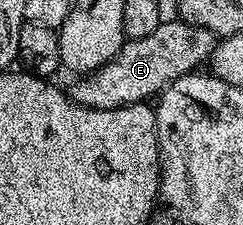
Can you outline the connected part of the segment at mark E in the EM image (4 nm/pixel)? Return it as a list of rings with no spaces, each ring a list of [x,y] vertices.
[[[180,18],[173,19],[167,19],[156,30],[156,34],[148,34],[148,38],[126,40],[122,49],[107,64],[100,66],[95,72],[79,75],[75,79],[78,81],[68,88],[71,101],[81,108],[100,110],[140,104],[165,92],[169,84],[182,76],[191,75],[195,70],[201,69],[198,67],[201,64],[203,67],[214,54],[214,33],[200,26],[186,24]]]

